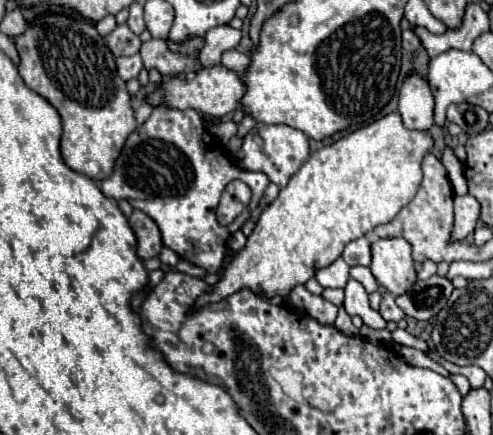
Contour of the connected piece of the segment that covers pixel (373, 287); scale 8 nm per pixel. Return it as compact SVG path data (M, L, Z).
M351 267L351 277L357 279L367 289L367 293L373 293L379 289L379 283L377 279L373 279L369 267Z

